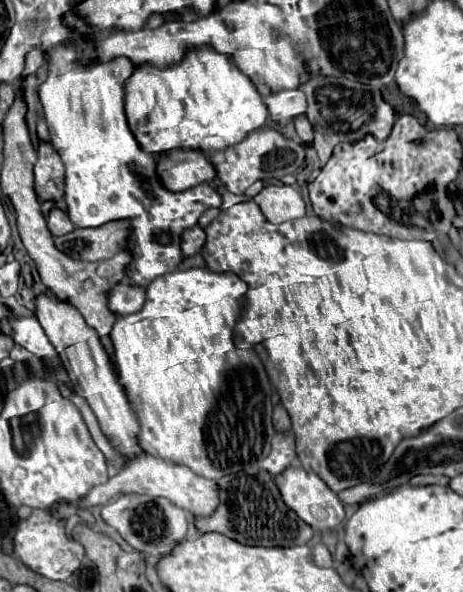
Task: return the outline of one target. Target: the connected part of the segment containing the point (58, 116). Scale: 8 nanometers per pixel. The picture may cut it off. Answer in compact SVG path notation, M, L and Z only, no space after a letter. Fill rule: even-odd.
M90 42L80 44L84 46L82 52L72 44L58 44L50 50L48 78L38 90L50 128L50 142L66 166L64 200L68 206L68 216L76 228L98 228L112 220L130 220L132 234L128 238L128 250L132 252L132 264L126 266L126 276L130 278L130 284L148 288L156 276L174 272L180 266L184 260L180 250L182 232L196 226L204 210L220 208L222 196L218 194L214 182L198 184L192 188L192 192L170 192L162 184L156 174L155 158L140 148L124 116L124 80L128 80L128 76L134 72L132 62L128 58L98 62ZM162 234L170 234L170 244L160 244L158 238Z

